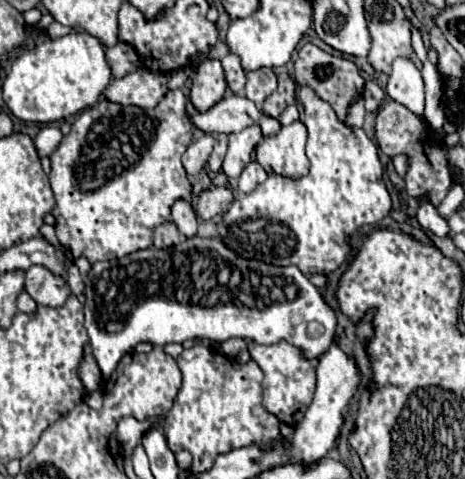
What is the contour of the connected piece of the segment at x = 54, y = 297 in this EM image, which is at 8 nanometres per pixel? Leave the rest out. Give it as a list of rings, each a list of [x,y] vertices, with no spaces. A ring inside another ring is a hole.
[[[31,265],[25,273],[25,291],[39,303],[47,307],[65,305],[71,289],[67,281],[59,275],[53,275],[43,265]]]

